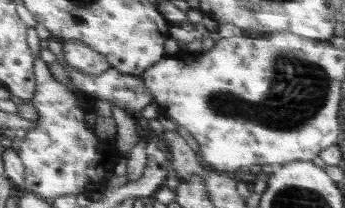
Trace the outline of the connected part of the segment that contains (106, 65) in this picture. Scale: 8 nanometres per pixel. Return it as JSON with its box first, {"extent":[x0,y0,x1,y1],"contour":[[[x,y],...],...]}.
{"extent":[64,40,112,76],"contour":[[[64,40],[66,61],[92,76],[98,76],[112,68],[109,58],[88,43],[79,40]]]}

